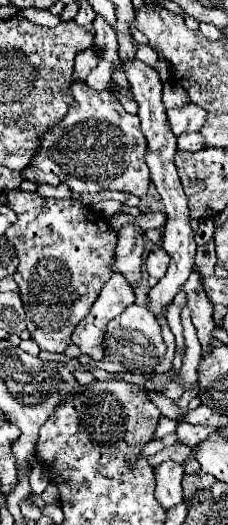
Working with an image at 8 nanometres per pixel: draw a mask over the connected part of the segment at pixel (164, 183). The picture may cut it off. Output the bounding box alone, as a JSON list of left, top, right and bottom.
[123,60,195,310]

